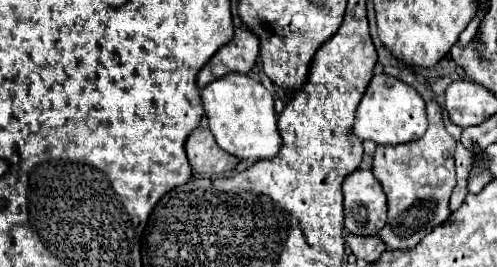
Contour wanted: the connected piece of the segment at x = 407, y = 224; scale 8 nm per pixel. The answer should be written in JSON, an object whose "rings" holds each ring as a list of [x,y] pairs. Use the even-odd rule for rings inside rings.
{"rings":[[[436,98],[428,100],[426,112],[430,116],[430,126],[422,138],[408,144],[378,146],[374,154],[372,172],[388,196],[388,220],[378,236],[384,240],[388,250],[414,248],[426,234],[432,232],[432,228],[440,226],[450,216],[448,200],[456,186],[456,138],[452,138],[444,128],[442,106],[436,102]]]}

